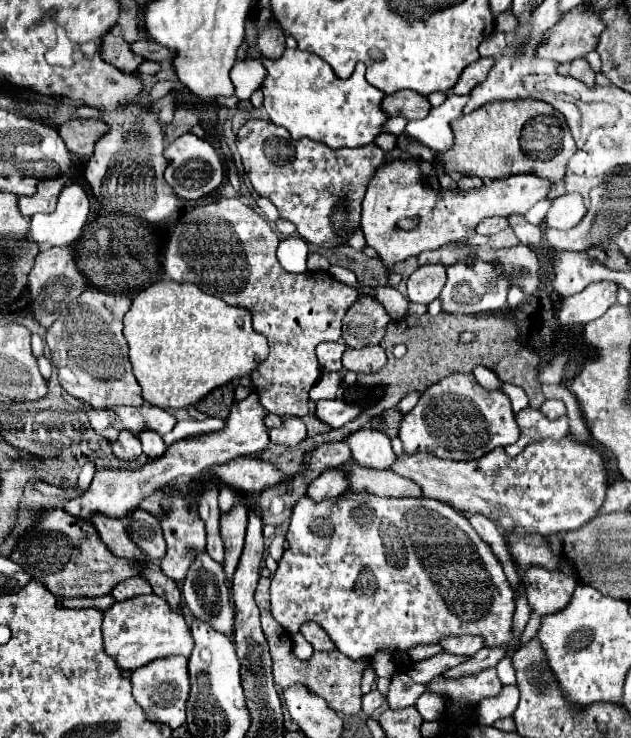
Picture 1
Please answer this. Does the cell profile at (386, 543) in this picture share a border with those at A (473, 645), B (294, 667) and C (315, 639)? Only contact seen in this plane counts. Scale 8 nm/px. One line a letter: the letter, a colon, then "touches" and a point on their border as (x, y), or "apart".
A: touches (465, 635)
B: touches (271, 611)
C: touches (322, 629)

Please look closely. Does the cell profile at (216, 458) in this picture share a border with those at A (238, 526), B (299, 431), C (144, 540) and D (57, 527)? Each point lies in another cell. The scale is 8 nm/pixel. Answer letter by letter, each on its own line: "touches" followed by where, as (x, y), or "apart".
A: apart
B: touches (269, 436)
C: touches (130, 512)
D: touches (76, 517)

